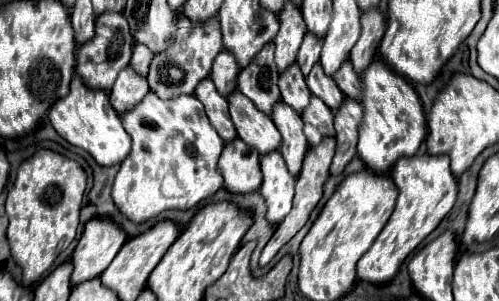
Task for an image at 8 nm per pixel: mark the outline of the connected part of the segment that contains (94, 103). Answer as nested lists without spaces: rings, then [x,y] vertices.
[[[80,76],[72,78],[68,94],[56,100],[56,104],[48,110],[48,120],[64,140],[68,140],[72,146],[86,150],[100,166],[120,164],[130,152],[130,136],[122,128],[116,110],[110,106],[108,94],[104,90],[88,88],[80,80]]]

